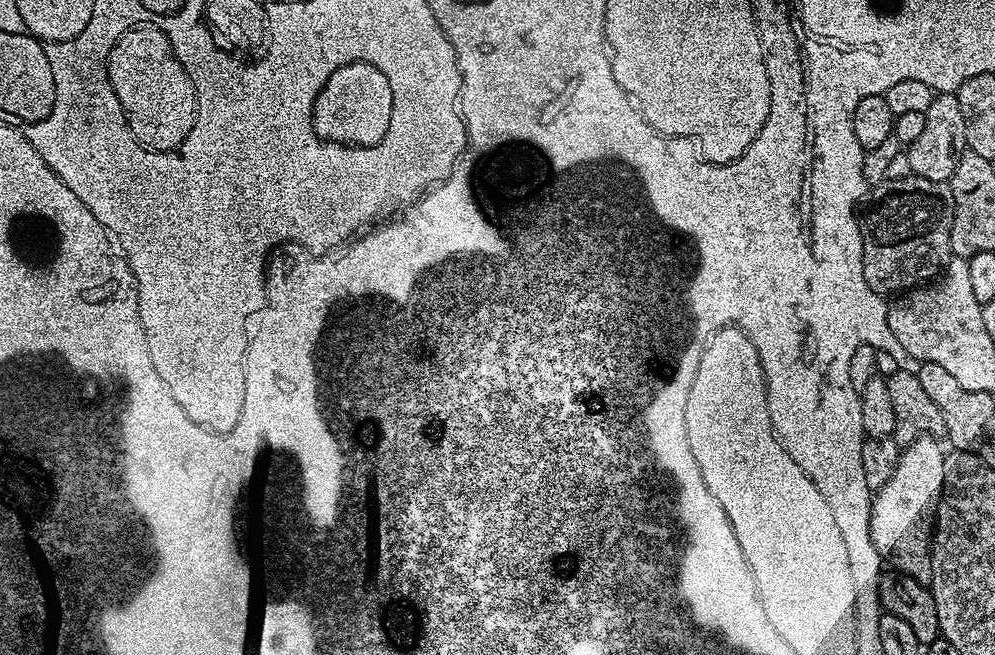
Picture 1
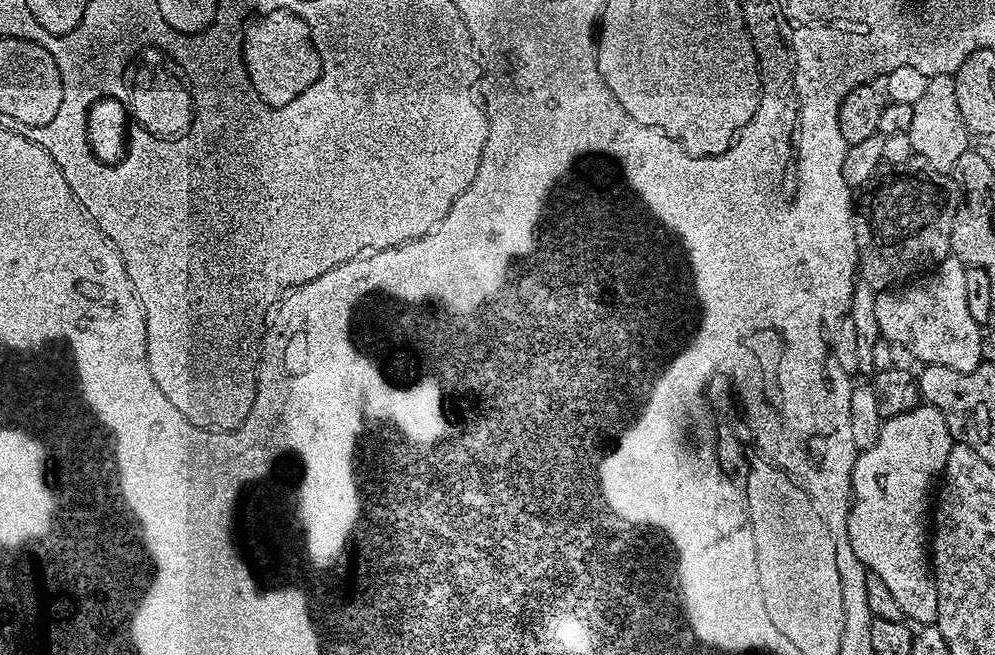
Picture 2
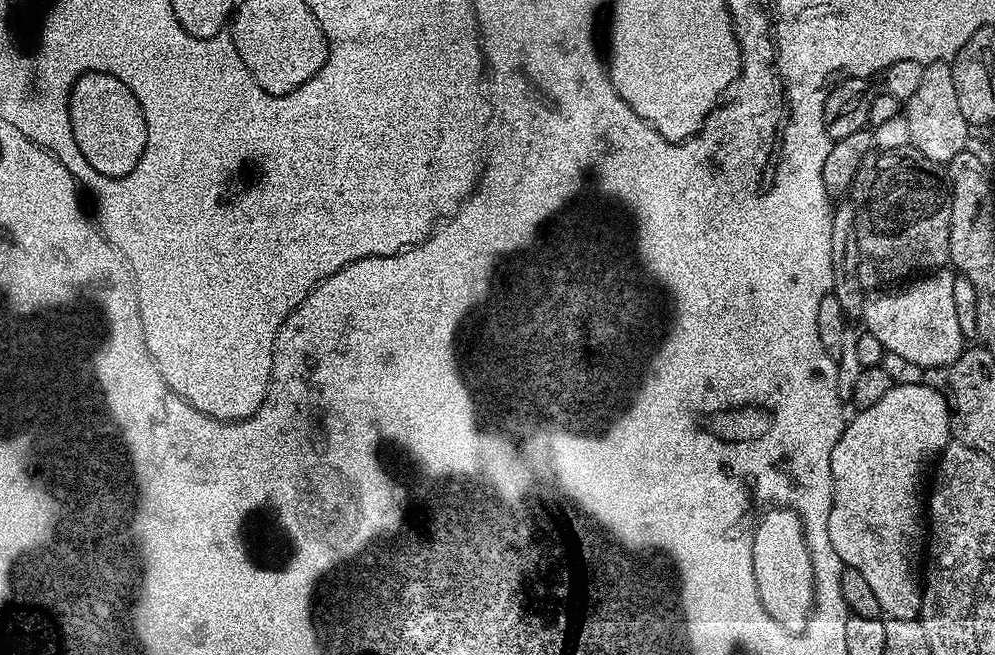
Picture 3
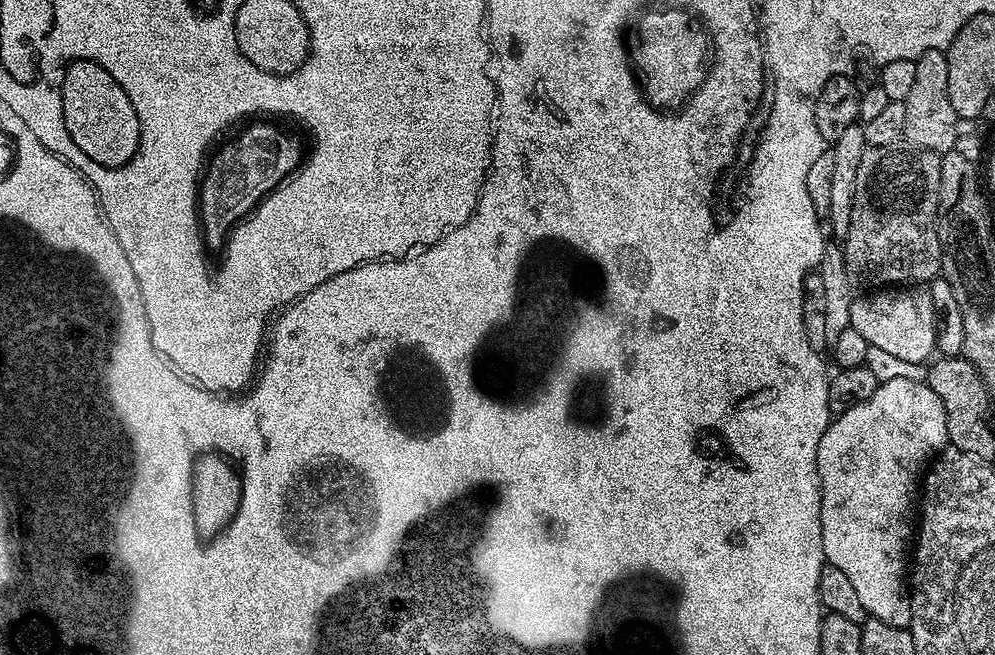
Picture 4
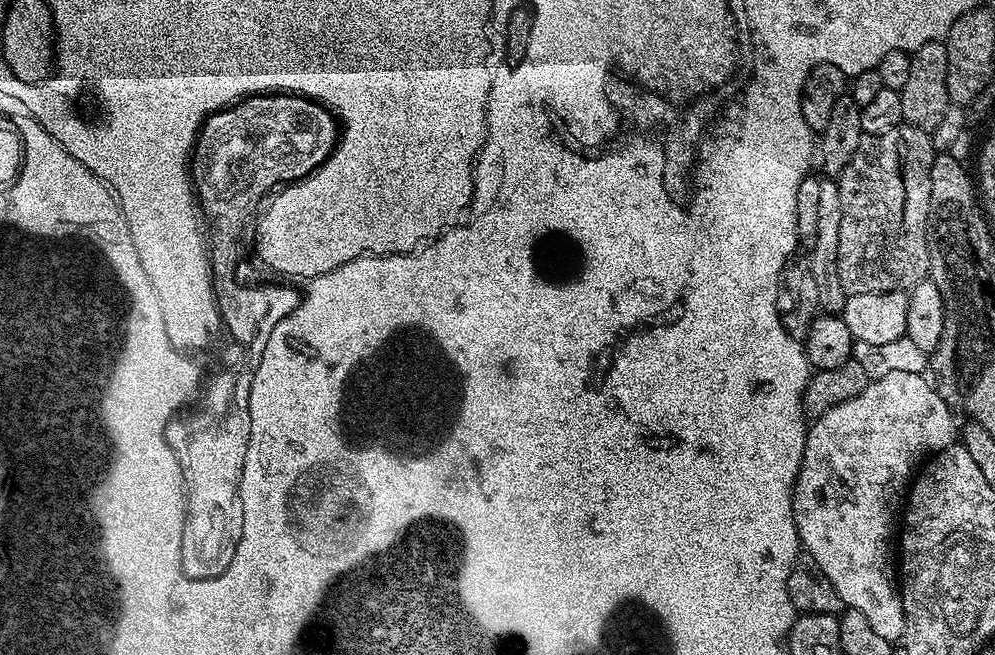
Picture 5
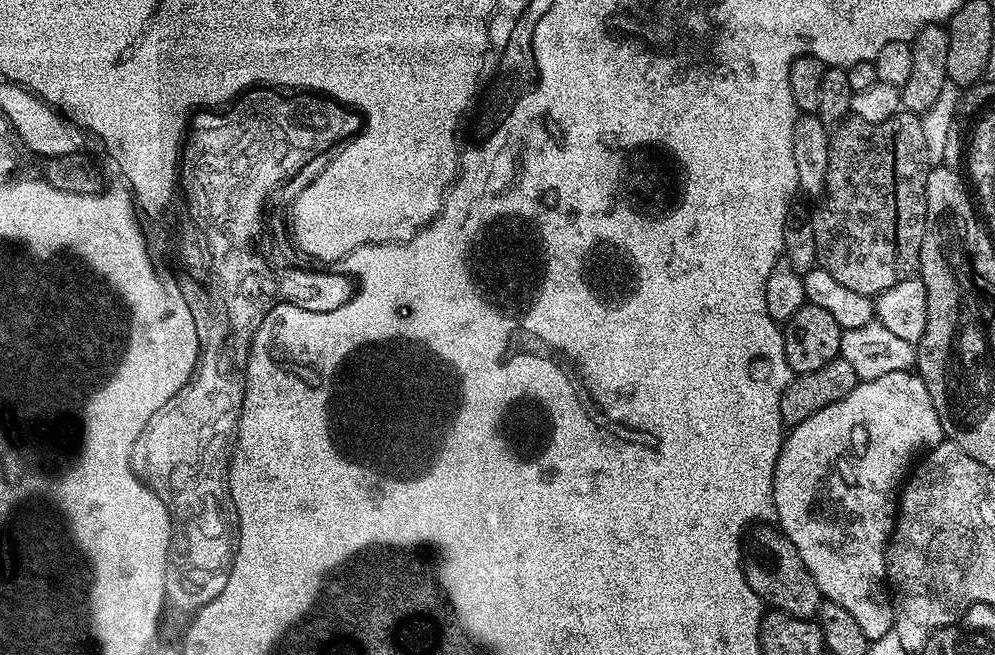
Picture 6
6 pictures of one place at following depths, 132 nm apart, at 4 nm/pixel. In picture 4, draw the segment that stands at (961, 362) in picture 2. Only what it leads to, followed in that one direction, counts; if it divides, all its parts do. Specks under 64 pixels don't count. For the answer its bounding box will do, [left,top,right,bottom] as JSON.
[850,290,936,364]

